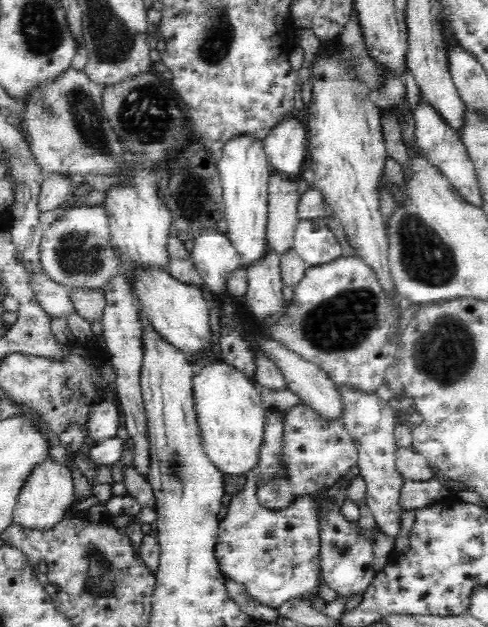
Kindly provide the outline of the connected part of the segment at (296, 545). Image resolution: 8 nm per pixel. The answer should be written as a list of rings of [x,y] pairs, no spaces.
[[[277,409],[267,411],[264,417],[264,430],[256,464],[244,473],[247,483],[245,483],[240,493],[232,495],[228,506],[229,513],[218,527],[218,539],[214,553],[218,559],[219,569],[226,579],[243,585],[251,598],[260,604],[273,608],[278,608],[285,601],[295,599],[295,597],[305,597],[310,600],[315,598],[318,595],[317,585],[319,585],[319,578],[321,578],[319,568],[321,543],[319,509],[321,509],[321,506],[319,506],[317,499],[305,495],[297,497],[285,509],[272,510],[263,507],[256,496],[257,480],[268,478],[269,475],[274,474],[280,468],[282,427],[282,412]]]

